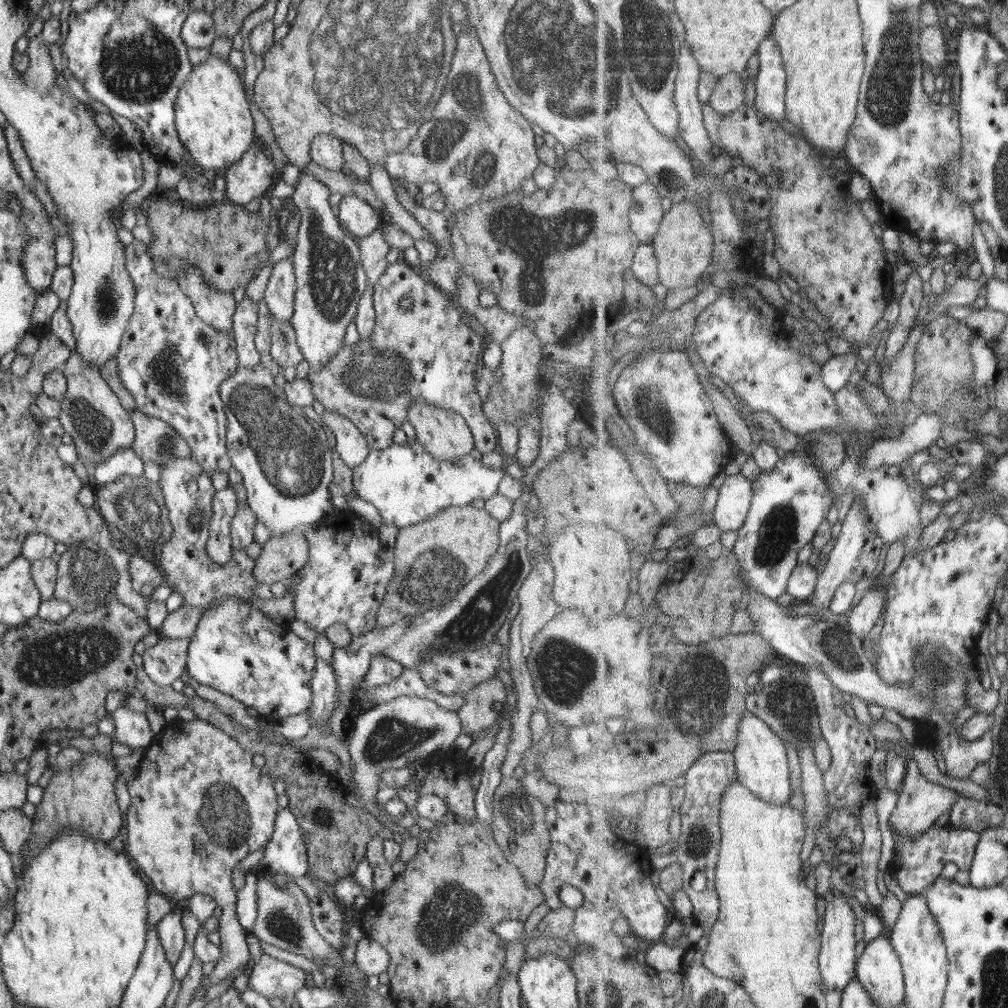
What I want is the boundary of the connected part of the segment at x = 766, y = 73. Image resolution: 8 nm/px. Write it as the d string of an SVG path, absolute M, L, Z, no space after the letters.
M775 36L762 43L759 58L756 106L770 117L782 121L788 116L789 72L782 45Z

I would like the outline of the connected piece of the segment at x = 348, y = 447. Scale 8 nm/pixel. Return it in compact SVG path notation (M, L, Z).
M325 412L320 418L332 429L337 451L344 464L352 471L358 468L370 452L367 440L360 429L346 416L336 412Z

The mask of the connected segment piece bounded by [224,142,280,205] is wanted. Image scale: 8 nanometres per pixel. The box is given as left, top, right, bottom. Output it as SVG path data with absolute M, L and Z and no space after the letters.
M254 142L238 162L226 168L226 196L234 203L245 205L264 192L269 192L279 178L280 171Z

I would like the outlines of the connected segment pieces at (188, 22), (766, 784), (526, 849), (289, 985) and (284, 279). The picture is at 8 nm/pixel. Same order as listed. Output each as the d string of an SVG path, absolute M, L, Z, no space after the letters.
M191 11L185 18L181 37L188 49L209 49L215 39L215 22L205 11Z
M748 710L741 724L741 741L738 750L735 751L739 779L764 800L778 805L788 805L794 796L792 766L784 739L766 719Z
M516 777L501 779L493 796L493 838L504 858L518 867L528 886L539 885L545 874L546 856L550 847L550 834L546 826L547 807L530 795Z
M262 952L261 961L248 970L248 985L264 998L286 998L294 996L304 987L306 973L288 962L276 960Z
M291 257L276 262L267 282L264 298L274 318L279 321L291 320L296 291L295 270Z

